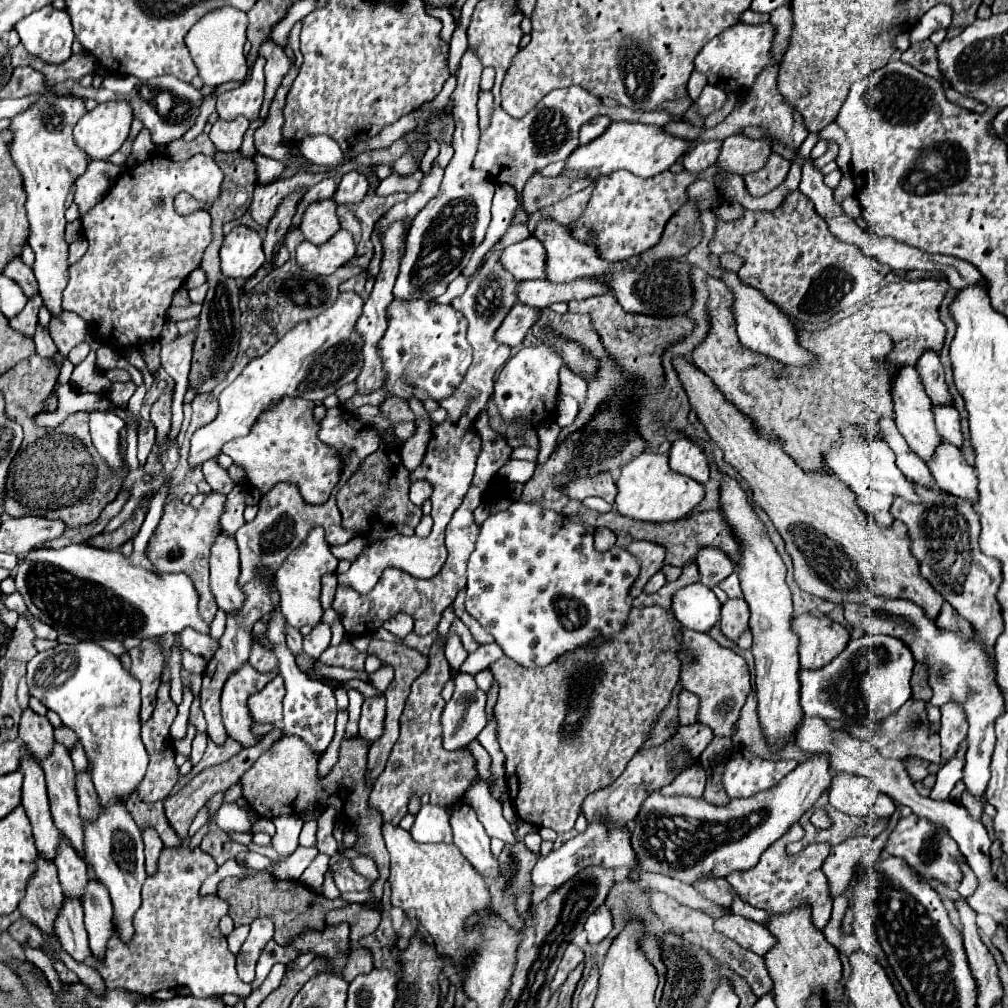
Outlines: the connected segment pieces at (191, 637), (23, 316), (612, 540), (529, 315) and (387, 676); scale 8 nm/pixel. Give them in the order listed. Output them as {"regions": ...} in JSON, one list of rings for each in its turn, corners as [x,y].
{"regions":[[[[184,628],[180,634],[180,644],[192,654],[210,654],[216,652],[218,640],[212,640],[208,634],[200,634],[194,628]]],[[[40,294],[28,298],[24,310],[20,314],[16,314],[14,318],[10,318],[10,324],[12,328],[28,334],[28,336],[34,336],[34,330],[36,330],[36,322],[38,322],[38,308],[42,306],[42,298]]],[[[596,528],[594,540],[596,540],[596,550],[606,552],[616,544],[616,534],[612,530],[608,530],[608,528]]],[[[512,306],[510,312],[506,314],[504,322],[500,324],[500,328],[496,330],[494,338],[496,342],[500,344],[506,344],[506,346],[518,346],[522,344],[528,328],[536,322],[536,310],[530,308],[530,306]]],[[[390,666],[380,668],[380,670],[376,670],[374,674],[370,674],[370,682],[372,682],[372,686],[380,692],[384,692],[384,690],[388,688],[390,682],[392,682],[392,678],[394,678],[394,670],[392,670]]]]}

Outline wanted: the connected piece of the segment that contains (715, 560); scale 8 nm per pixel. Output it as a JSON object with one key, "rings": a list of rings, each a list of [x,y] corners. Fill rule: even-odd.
{"rings":[[[708,546],[700,548],[696,556],[696,564],[700,566],[702,584],[710,588],[734,572],[734,562],[724,550],[718,550],[718,548],[708,548]]]}

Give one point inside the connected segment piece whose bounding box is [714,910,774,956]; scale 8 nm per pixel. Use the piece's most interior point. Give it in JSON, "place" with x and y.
{"place":[749,934]}

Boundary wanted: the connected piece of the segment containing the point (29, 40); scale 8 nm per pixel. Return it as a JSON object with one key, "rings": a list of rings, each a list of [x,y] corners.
{"rings":[[[44,6],[16,24],[26,50],[46,62],[64,62],[72,54],[72,22],[66,10]]]}

